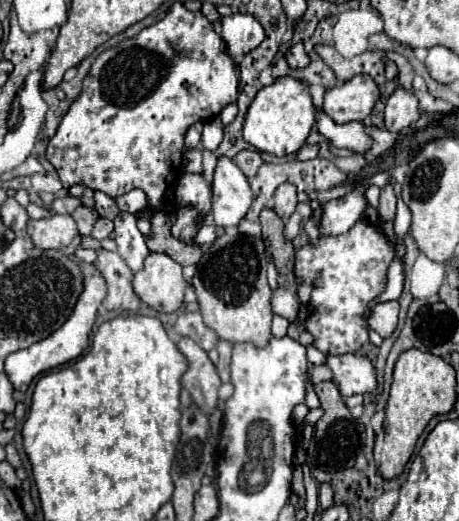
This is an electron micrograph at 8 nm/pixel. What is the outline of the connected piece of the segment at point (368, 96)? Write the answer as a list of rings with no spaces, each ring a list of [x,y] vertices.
[[[368,75],[352,77],[340,87],[332,87],[324,95],[324,113],[338,125],[362,121],[370,115],[374,103],[380,99],[380,89]]]

